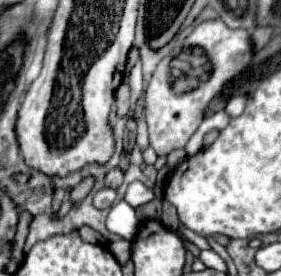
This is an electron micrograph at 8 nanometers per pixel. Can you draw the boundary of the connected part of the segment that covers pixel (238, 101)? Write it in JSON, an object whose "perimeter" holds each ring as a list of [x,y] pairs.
{"perimeter":[[[233,96],[227,106],[225,106],[225,112],[235,118],[235,116],[241,116],[243,114],[243,108],[245,108],[245,102],[247,102],[247,96]]]}

